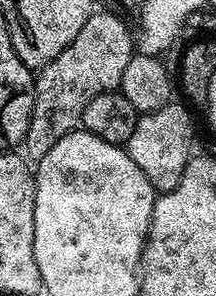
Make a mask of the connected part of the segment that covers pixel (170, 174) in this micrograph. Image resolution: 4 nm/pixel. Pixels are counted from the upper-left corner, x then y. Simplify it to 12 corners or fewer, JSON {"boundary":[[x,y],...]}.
{"boundary":[[171,100],[139,114],[124,147],[158,192],[192,157],[191,111]]}

